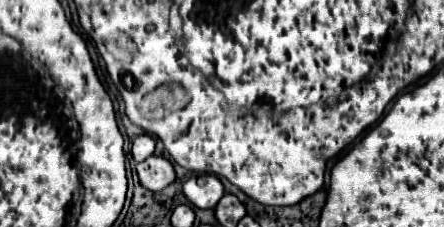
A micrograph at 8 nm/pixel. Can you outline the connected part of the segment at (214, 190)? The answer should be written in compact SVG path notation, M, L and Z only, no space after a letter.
M197 175L183 185L183 195L199 209L215 209L223 193L223 185L215 175Z

